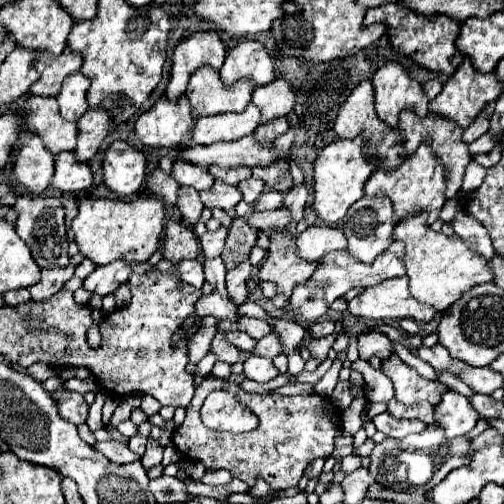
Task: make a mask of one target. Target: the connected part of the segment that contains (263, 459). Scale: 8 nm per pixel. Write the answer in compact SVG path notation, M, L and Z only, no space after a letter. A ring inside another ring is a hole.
M205 377L203 383L195 389L195 397L187 407L187 417L181 427L177 427L173 435L175 447L189 459L201 461L207 471L227 469L233 477L243 479L251 487L255 485L257 477L265 479L273 491L283 491L289 487L297 487L299 479L303 477L307 465L315 459L327 459L333 453L333 441L339 433L339 411L325 401L321 395L257 395L245 393L235 383L227 383L217 377ZM225 389L243 405L247 405L257 417L259 427L251 433L219 433L207 429L199 419L199 409L203 399L215 391Z

